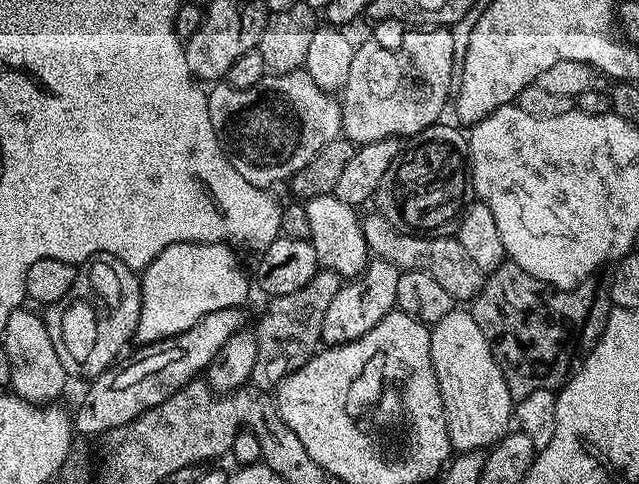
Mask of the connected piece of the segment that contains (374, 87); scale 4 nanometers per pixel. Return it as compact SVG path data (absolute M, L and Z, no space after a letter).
M407 28L404 34L388 42L378 42L373 36L355 48L353 65L349 67L349 80L341 91L342 137L364 146L386 138L402 139L403 134L414 136L425 128L436 125L443 117L443 109L452 97L453 36L447 28Z

